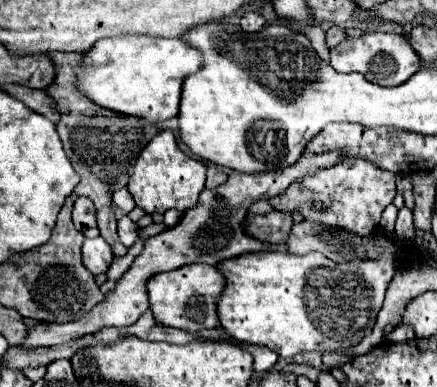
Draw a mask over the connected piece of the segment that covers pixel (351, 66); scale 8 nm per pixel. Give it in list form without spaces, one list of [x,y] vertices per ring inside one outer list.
[[[367,32],[359,38],[349,38],[331,50],[331,66],[337,72],[359,72],[369,82],[379,86],[399,86],[407,82],[415,72],[421,70],[421,60],[409,46],[407,38],[401,34],[387,32]]]

